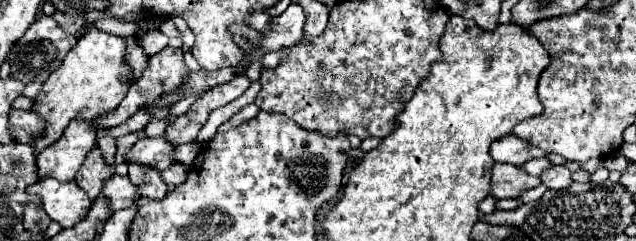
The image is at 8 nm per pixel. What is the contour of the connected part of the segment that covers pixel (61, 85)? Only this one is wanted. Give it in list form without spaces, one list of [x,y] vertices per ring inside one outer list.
[[[89,30],[65,56],[63,64],[47,78],[31,110],[45,120],[45,128],[35,140],[35,156],[43,146],[59,140],[63,130],[77,116],[97,116],[99,112],[115,110],[127,94],[129,84],[123,80],[131,74],[125,64],[125,38],[111,36],[99,30]]]

